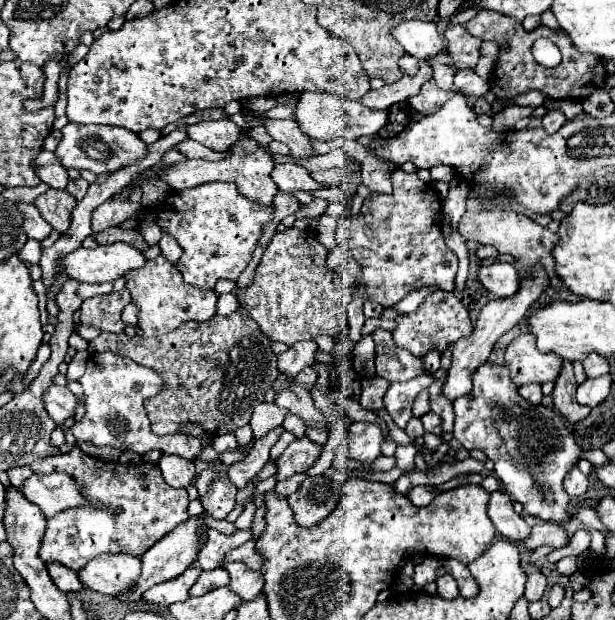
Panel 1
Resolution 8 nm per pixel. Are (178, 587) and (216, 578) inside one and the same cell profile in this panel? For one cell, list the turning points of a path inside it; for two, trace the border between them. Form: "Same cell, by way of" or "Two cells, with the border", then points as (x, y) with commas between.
Two cells, with the border (190, 597), (190, 589), (193, 587), (193, 584), (197, 582), (202, 571)

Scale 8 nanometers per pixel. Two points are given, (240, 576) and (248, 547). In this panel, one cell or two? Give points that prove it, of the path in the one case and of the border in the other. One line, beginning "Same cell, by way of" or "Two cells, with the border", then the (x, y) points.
Two cells, with the border (224, 566), (227, 562), (237, 561), (242, 562), (243, 564), (245, 564), (245, 566), (248, 566), (253, 570), (258, 571)

